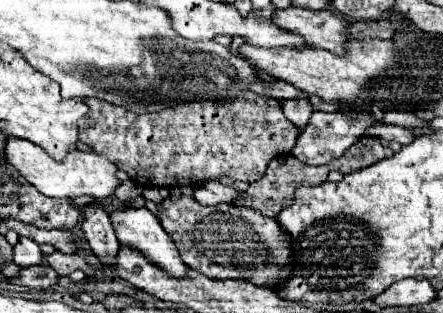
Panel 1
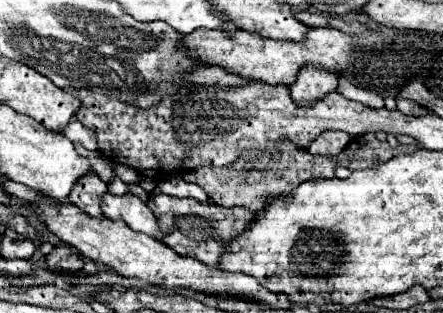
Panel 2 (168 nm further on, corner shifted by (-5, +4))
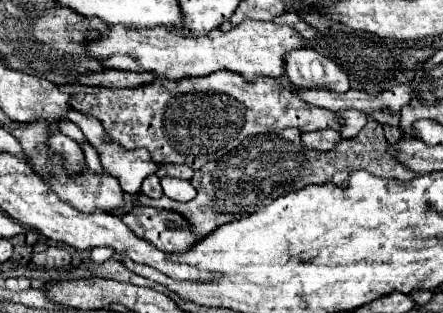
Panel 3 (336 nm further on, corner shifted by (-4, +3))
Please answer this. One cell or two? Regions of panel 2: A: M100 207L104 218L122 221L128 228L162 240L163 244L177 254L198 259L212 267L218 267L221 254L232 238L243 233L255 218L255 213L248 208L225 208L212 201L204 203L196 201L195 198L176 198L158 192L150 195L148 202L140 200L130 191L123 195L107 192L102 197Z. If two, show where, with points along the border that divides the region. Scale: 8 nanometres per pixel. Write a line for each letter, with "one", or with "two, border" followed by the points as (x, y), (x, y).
A: two, border (146, 202), (146, 206), (157, 220), (158, 227), (161, 230), (161, 239)

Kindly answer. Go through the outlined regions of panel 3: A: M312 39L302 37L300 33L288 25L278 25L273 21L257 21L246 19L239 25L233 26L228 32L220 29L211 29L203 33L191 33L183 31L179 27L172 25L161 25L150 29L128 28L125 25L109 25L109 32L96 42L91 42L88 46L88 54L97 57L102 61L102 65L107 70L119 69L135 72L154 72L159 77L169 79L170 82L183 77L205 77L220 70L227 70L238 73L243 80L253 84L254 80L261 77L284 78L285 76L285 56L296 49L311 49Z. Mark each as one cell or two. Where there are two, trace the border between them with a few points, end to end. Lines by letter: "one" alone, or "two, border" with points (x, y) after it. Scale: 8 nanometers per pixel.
A: one

